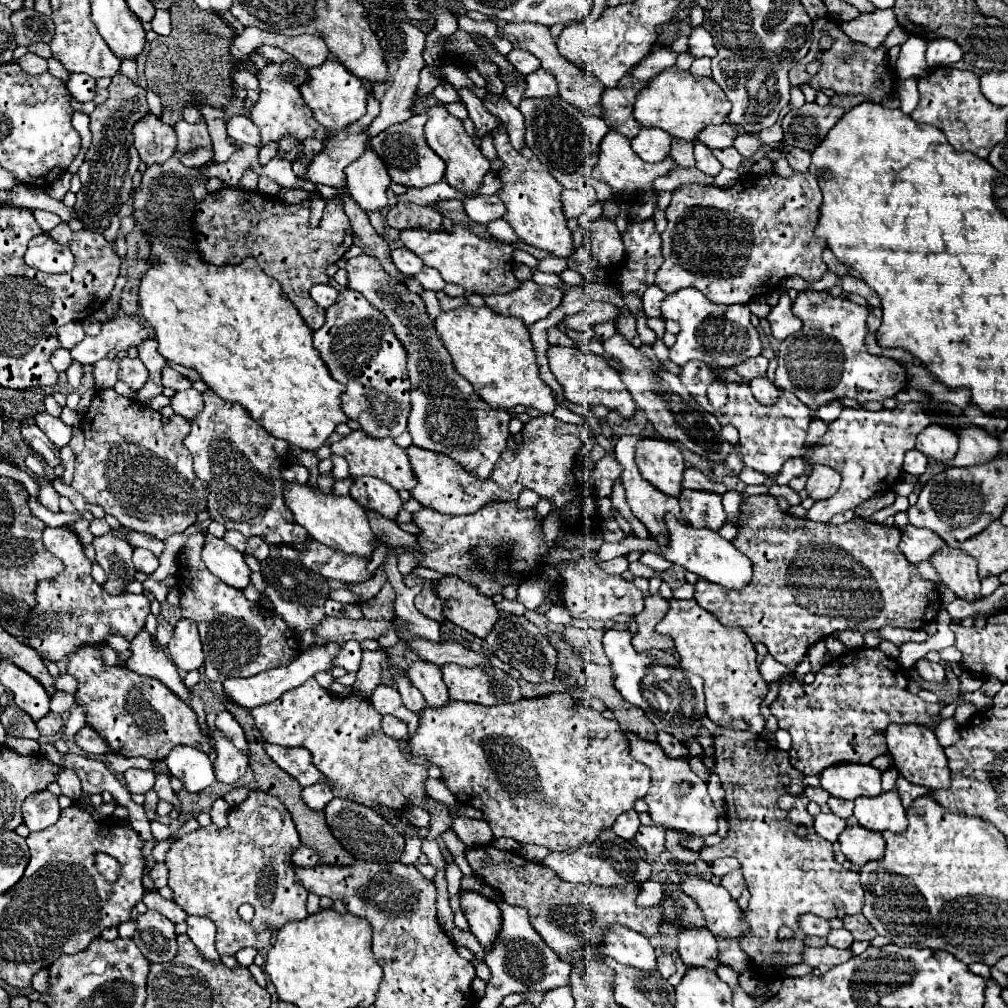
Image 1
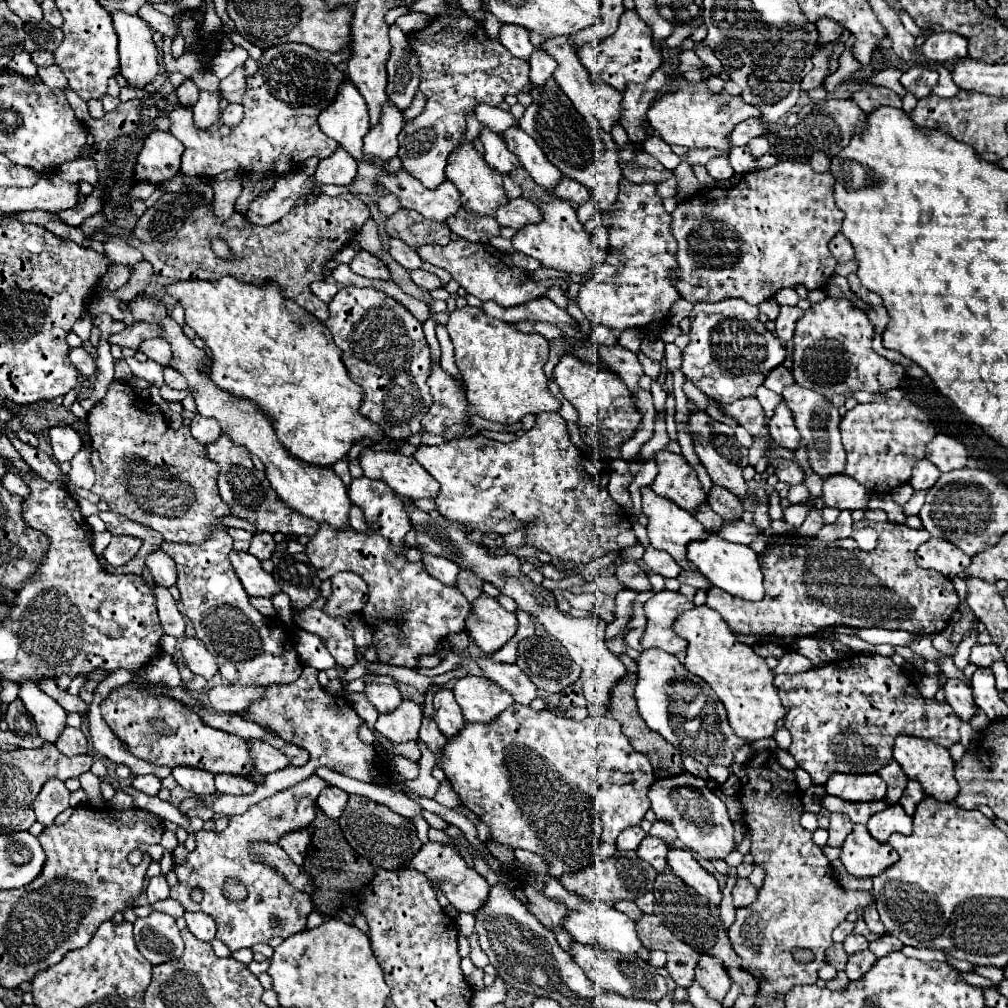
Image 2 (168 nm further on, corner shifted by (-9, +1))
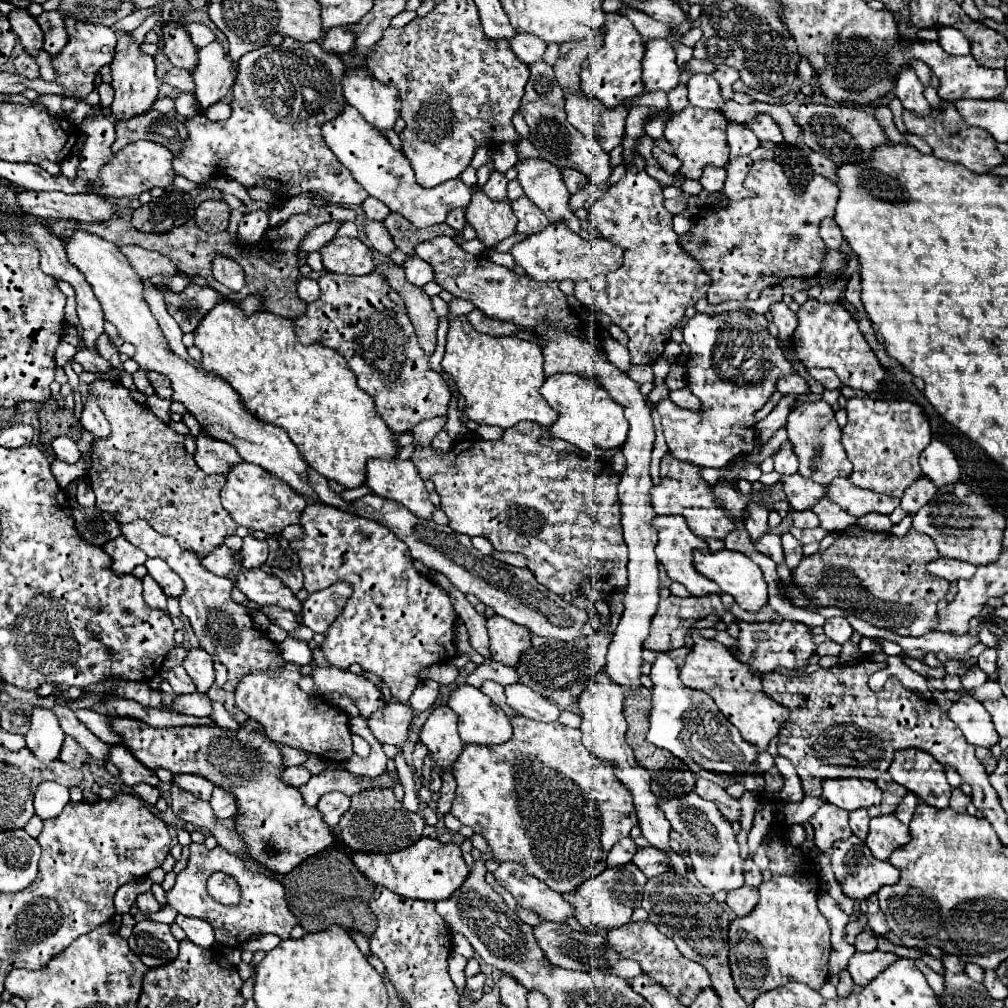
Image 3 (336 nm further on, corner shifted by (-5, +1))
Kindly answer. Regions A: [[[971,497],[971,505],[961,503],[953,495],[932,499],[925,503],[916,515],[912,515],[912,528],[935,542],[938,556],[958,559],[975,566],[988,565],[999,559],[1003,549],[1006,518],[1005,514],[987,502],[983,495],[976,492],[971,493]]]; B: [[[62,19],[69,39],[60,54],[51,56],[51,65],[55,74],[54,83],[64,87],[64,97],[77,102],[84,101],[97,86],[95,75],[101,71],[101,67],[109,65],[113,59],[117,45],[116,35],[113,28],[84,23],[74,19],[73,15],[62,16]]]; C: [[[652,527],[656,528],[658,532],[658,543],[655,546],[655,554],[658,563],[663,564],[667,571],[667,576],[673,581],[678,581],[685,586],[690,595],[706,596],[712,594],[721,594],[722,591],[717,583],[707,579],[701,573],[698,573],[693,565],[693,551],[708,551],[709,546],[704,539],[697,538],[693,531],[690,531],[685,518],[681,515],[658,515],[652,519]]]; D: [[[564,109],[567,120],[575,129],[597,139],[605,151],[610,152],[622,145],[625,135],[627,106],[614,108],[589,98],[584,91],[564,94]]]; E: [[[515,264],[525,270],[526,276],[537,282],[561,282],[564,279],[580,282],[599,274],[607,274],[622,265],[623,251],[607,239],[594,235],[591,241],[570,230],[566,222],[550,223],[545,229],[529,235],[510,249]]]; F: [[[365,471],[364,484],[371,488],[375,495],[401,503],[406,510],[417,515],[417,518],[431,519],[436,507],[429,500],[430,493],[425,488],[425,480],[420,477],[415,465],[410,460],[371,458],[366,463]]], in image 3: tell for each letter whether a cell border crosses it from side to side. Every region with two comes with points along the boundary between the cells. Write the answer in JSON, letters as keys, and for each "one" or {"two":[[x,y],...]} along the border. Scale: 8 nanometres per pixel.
{"A":"one","B":"one","C":"one","D":"one","E":"one","F":"one"}

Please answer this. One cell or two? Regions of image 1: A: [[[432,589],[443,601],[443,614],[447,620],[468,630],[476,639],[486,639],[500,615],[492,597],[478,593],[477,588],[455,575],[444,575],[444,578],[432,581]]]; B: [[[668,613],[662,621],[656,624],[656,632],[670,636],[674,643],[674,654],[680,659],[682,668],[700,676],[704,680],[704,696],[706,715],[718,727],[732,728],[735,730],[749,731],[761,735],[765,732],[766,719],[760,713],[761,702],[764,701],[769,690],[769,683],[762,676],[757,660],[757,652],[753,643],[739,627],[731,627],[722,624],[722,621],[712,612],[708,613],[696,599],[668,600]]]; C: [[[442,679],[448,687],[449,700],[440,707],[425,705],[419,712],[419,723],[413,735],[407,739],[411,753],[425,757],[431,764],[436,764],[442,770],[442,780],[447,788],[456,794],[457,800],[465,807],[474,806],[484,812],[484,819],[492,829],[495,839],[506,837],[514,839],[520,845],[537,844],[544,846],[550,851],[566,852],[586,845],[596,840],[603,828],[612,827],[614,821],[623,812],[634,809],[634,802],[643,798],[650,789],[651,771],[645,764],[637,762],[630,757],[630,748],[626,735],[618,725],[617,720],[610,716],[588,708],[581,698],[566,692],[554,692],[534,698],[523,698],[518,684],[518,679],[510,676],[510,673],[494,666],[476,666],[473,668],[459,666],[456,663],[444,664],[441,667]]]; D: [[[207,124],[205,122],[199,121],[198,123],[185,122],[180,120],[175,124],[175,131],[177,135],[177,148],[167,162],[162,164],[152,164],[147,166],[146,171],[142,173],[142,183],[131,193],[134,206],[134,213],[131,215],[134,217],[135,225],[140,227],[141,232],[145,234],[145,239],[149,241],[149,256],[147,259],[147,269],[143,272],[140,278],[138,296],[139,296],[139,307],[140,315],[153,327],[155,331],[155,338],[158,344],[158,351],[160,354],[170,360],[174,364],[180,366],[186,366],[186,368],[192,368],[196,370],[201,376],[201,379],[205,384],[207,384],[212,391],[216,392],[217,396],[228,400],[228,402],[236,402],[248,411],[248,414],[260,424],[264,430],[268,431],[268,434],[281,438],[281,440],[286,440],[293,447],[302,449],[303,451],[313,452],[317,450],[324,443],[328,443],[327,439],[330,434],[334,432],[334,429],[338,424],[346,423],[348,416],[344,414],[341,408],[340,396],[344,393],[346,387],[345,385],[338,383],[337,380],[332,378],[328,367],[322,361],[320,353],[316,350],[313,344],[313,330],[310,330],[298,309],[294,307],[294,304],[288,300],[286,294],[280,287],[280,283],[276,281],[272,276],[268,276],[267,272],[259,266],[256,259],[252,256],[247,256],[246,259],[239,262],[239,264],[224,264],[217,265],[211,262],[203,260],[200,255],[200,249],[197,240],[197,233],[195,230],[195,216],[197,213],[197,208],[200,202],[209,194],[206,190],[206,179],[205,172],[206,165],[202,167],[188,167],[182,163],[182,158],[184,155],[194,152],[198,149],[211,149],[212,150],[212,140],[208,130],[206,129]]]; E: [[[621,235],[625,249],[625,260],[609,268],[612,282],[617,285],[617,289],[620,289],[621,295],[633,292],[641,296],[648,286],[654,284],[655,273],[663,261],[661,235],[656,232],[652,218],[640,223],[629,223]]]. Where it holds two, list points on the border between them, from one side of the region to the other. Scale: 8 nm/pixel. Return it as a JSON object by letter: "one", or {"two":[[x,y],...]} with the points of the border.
{"A":"one","B":"one","C":{"two":[[522,697],[513,702],[495,705],[484,705],[455,698],[449,699]]},"D":"one","E":"one"}

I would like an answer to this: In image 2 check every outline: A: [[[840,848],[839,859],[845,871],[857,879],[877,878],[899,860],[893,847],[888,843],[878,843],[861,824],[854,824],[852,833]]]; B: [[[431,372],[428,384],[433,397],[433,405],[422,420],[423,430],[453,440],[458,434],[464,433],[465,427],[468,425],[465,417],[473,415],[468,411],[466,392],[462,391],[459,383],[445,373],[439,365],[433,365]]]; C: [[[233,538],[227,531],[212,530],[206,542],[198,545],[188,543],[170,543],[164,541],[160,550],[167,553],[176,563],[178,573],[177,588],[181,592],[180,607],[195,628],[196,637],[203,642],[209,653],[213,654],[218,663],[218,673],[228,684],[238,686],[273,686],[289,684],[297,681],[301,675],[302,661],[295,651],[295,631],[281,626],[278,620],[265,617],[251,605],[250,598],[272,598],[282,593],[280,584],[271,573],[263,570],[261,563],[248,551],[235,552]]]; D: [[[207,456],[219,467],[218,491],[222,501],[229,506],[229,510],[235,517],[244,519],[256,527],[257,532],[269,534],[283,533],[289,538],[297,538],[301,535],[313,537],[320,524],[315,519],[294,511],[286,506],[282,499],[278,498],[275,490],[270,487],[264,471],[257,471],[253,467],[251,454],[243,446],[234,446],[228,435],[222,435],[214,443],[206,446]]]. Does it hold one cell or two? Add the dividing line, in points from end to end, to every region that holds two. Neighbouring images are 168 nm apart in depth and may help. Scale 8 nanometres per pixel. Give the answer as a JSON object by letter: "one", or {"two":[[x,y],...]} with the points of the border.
{"A":"one","B":"one","C":{"two":[[231,550],[228,554],[230,564],[249,598]]},"D":"one"}

